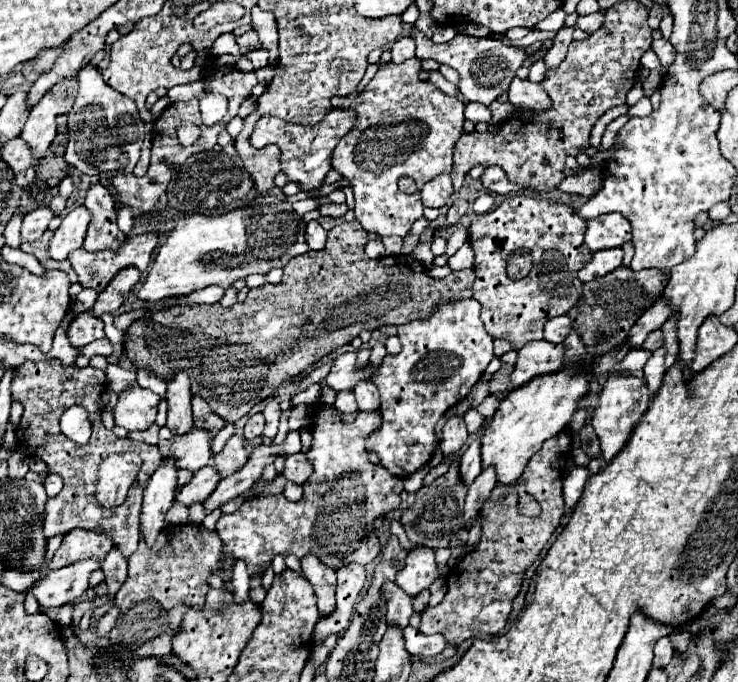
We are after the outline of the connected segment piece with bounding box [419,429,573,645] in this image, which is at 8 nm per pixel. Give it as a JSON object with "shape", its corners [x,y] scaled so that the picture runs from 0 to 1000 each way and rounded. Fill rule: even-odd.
{"shape":[[[766,629],[760,635],[755,635],[752,641],[747,641],[747,647],[738,647],[736,655],[720,670],[717,682],[711,685],[706,702],[711,705],[711,717],[717,726],[722,726],[730,740],[733,740],[733,755],[730,758],[709,758],[701,752],[701,705],[698,708],[673,708],[671,717],[665,720],[665,726],[660,729],[660,735],[654,738],[654,746],[649,752],[652,758],[652,793],[649,799],[633,811],[627,817],[627,823],[619,826],[619,831],[614,831],[606,843],[606,870],[600,875],[600,881],[589,890],[581,890],[570,899],[570,919],[568,925],[576,925],[579,931],[584,928],[600,928],[606,943],[611,946],[622,946],[625,940],[644,934],[646,928],[676,928],[684,919],[684,911],[692,899],[692,884],[701,875],[711,837],[725,826],[725,820],[730,817],[730,811],[736,808],[736,802],[741,799],[741,793],[747,790],[747,784],[752,782],[752,776],[757,773],[757,764],[763,758],[763,746],[766,746],[766,735],[763,735],[763,694],[757,688],[757,673],[768,670],[774,664],[774,650],[776,650],[776,638]]]}

